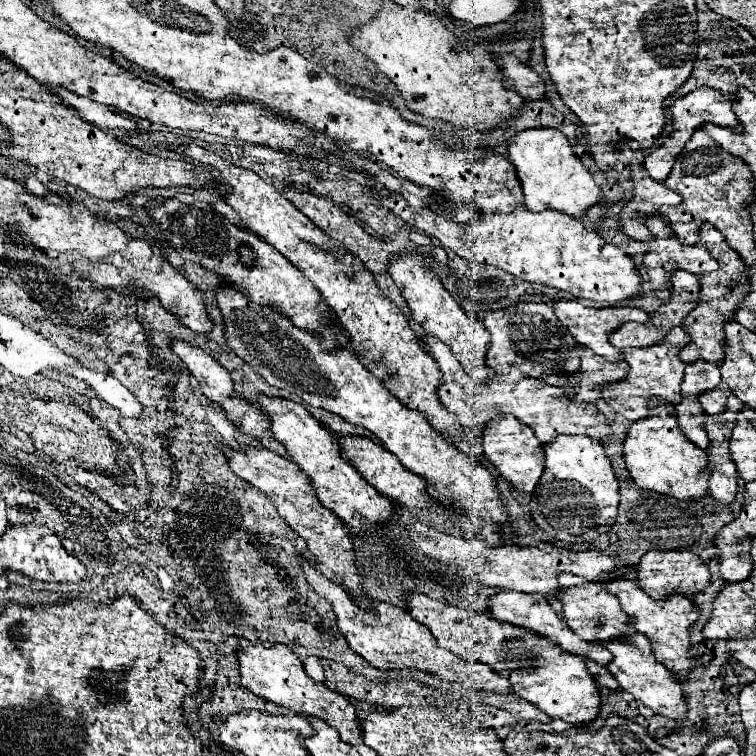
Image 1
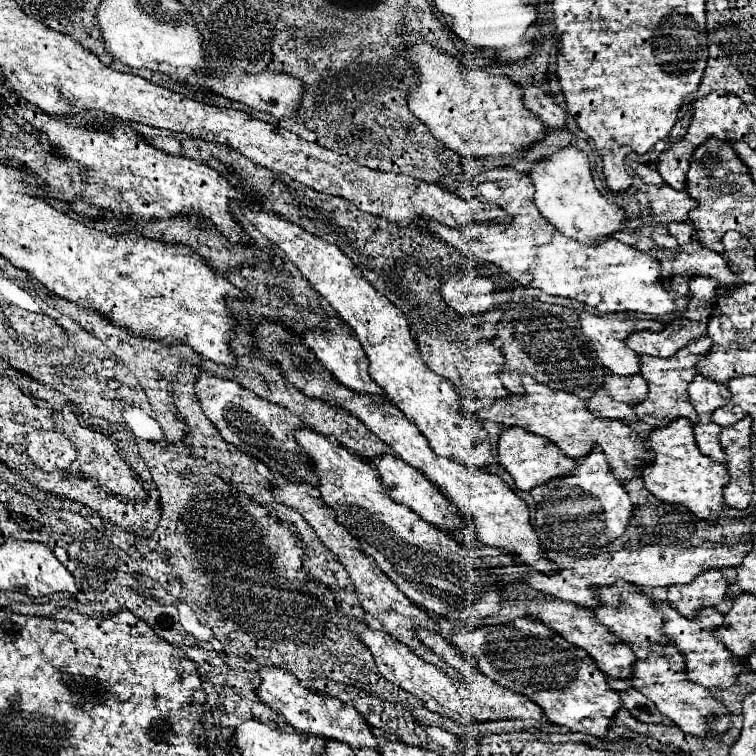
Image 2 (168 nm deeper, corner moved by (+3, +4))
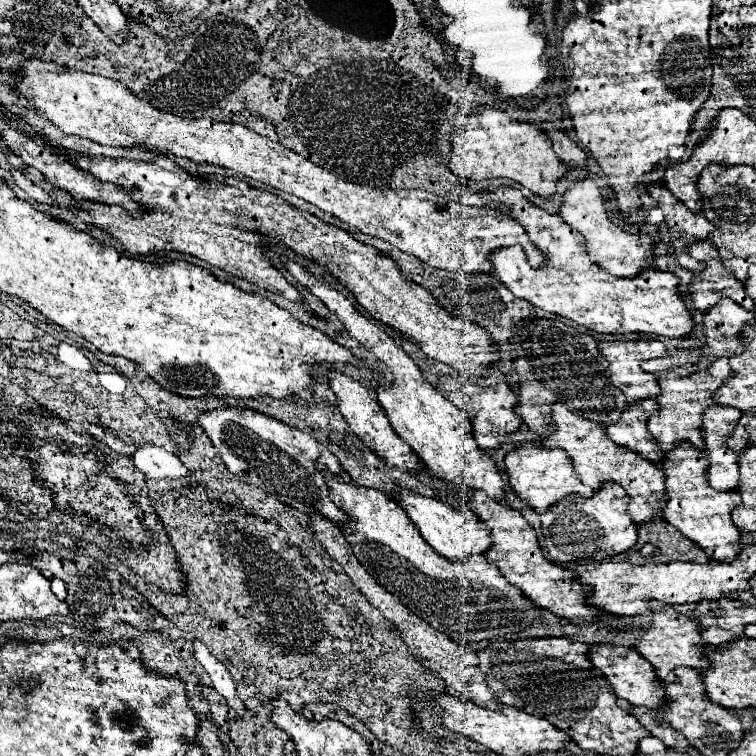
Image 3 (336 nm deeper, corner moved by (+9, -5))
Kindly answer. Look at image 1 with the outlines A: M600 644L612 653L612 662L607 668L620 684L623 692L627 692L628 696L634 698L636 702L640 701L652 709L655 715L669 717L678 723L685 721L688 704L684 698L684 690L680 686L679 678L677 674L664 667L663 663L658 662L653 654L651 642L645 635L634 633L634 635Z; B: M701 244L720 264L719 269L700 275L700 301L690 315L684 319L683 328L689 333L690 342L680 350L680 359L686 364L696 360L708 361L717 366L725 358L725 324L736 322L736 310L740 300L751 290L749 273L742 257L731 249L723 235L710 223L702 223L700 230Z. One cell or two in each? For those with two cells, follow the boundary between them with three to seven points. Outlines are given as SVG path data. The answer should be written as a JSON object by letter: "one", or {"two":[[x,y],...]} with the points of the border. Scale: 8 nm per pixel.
{"A":"one","B":"one"}

